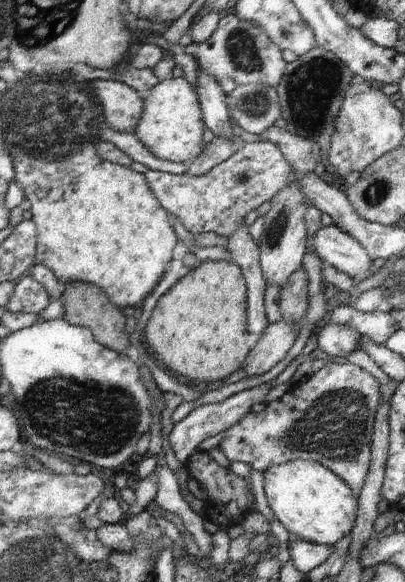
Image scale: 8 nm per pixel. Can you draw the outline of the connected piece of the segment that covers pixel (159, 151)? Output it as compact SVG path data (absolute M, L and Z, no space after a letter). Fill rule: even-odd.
M184 76L170 77L159 83L145 101L143 121L136 131L145 147L157 157L173 162L187 163L189 160L199 159L207 148L205 131L208 125L200 95L195 87Z

